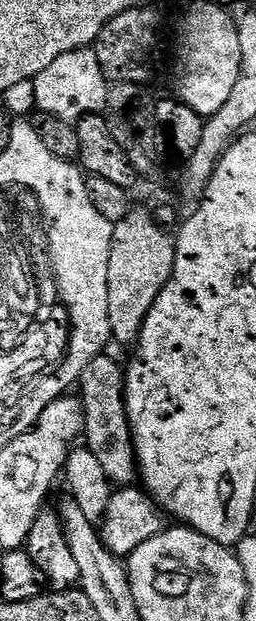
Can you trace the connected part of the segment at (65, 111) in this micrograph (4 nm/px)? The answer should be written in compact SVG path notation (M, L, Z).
M90 47L60 55L60 59L44 67L44 71L34 78L32 88L34 101L38 104L37 112L47 113L56 119L76 123L81 117L101 114L106 108L108 78L100 67L100 59Z

